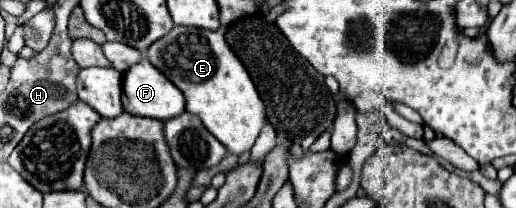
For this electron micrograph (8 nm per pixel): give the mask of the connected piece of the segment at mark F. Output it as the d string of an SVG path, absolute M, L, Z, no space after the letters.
M143 58L123 74L123 108L133 116L147 116L165 122L171 116L185 112L185 98L175 84L171 84L147 58Z

